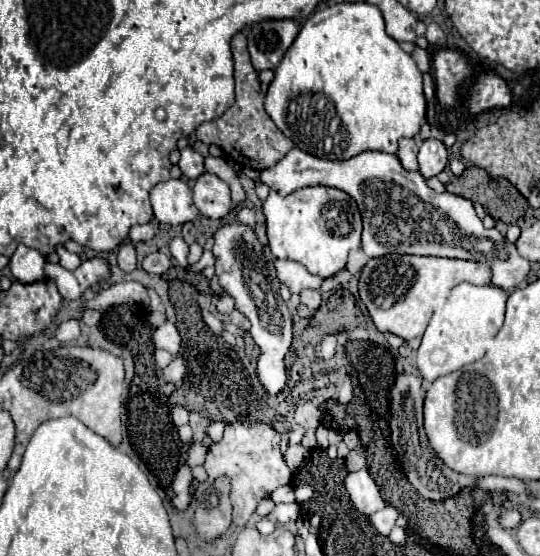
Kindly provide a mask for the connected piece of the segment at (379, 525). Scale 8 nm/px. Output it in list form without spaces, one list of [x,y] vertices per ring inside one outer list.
[[[385,506],[381,512],[375,512],[373,516],[371,516],[371,524],[375,526],[375,530],[379,532],[379,534],[383,534],[383,536],[389,536],[389,532],[391,532],[391,528],[395,526],[395,520],[399,518],[399,512],[395,510],[395,508],[391,508],[391,506]]]

